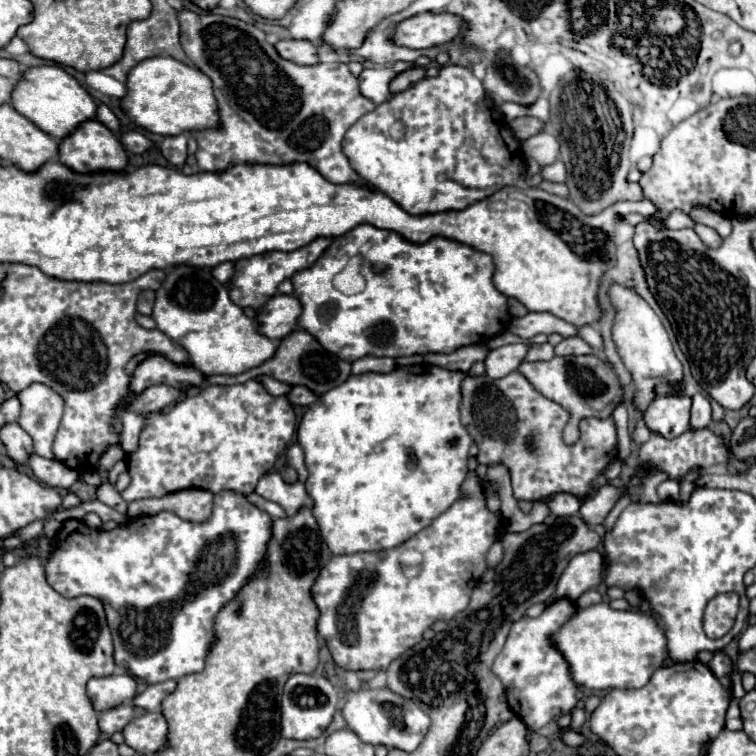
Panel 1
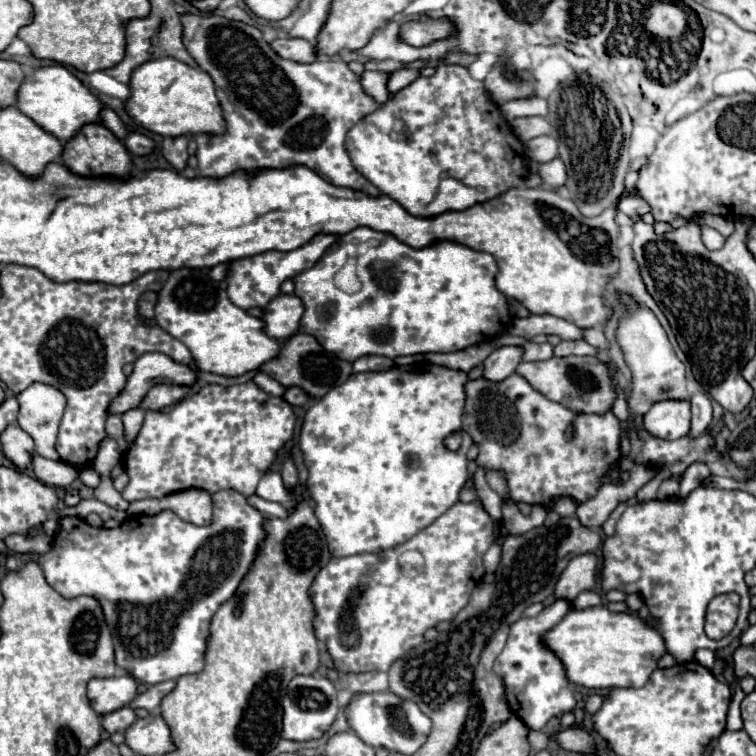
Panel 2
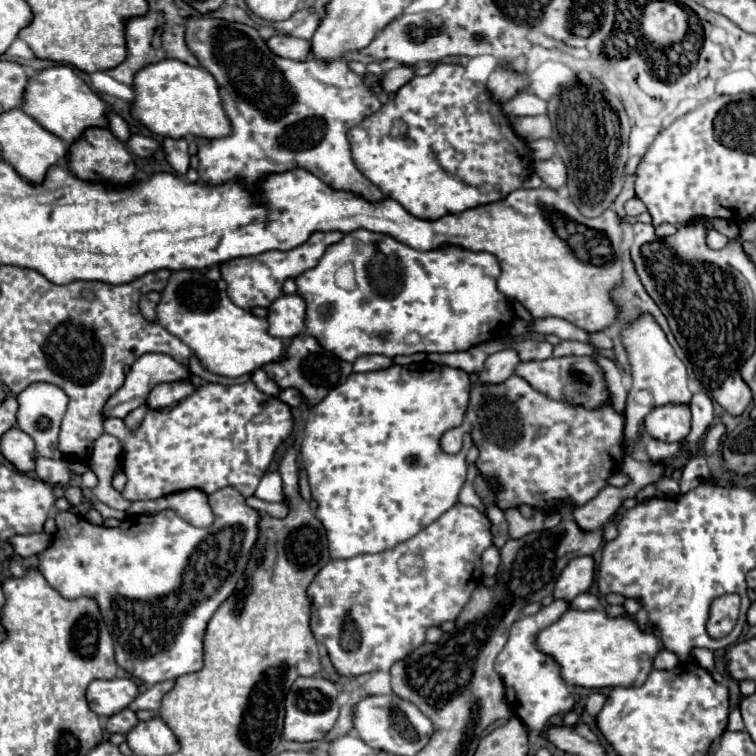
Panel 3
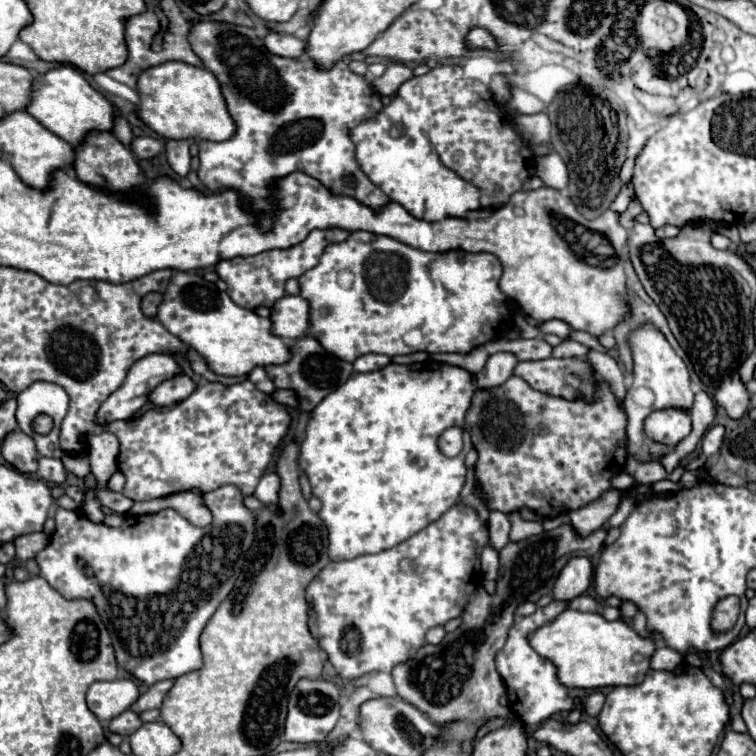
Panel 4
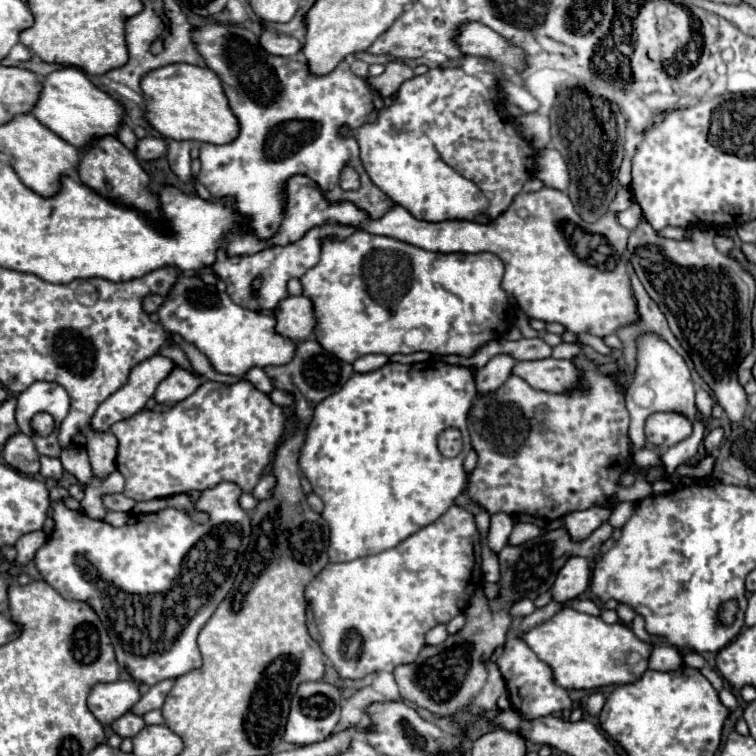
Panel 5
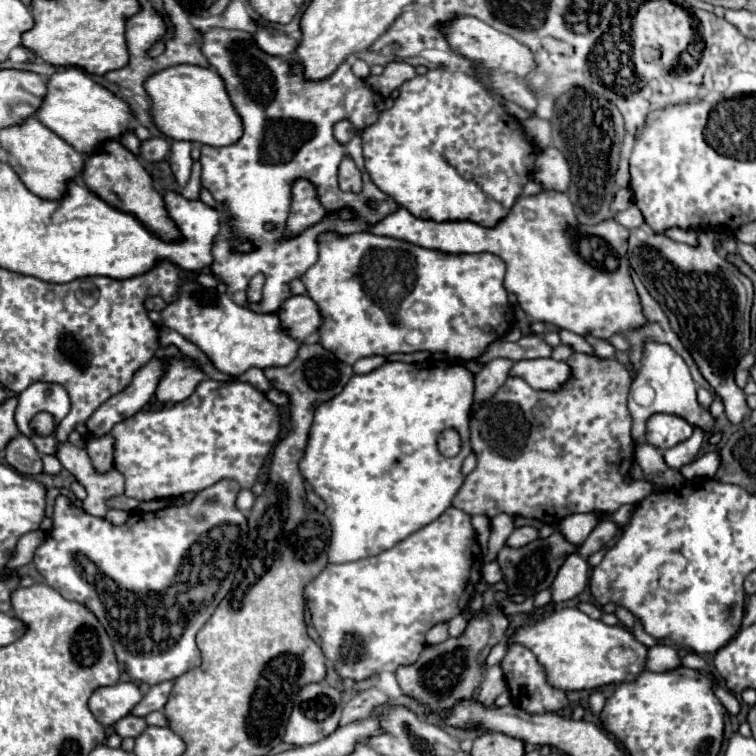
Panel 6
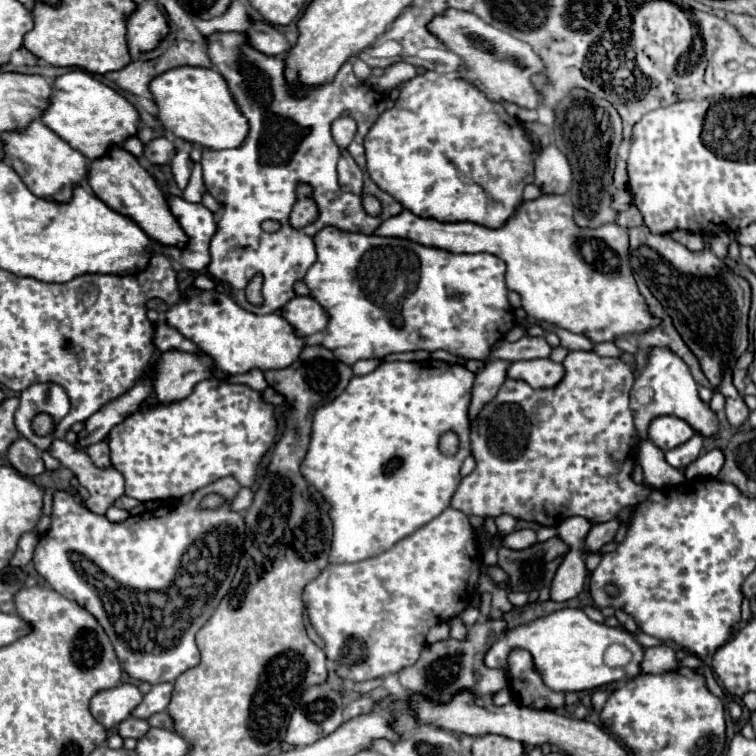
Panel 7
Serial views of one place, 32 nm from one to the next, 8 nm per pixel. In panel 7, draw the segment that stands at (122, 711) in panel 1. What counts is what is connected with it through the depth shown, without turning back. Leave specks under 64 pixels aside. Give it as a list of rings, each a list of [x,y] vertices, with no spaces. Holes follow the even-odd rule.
[[[128,716],[126,720],[122,720],[118,724],[118,734],[122,738],[134,738],[134,740],[138,740],[138,738],[142,738],[148,732],[148,728],[150,728],[150,724],[146,720],[136,720],[136,718]]]

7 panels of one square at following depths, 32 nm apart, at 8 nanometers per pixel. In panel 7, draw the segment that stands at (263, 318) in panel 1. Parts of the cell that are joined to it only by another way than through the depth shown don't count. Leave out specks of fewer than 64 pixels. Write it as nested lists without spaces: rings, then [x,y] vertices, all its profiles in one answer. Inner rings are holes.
[[[294,296],[288,304],[282,306],[280,316],[294,328],[296,336],[300,338],[324,330],[328,322],[324,308],[312,296]]]

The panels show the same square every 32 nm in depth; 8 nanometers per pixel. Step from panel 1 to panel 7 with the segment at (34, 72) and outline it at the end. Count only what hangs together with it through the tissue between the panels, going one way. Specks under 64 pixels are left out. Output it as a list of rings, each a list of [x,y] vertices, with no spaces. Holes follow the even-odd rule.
[[[70,70],[54,78],[52,94],[40,120],[88,160],[100,158],[114,144],[122,144],[128,136],[134,136],[138,128],[138,112],[134,106],[122,94],[94,80],[84,70]]]

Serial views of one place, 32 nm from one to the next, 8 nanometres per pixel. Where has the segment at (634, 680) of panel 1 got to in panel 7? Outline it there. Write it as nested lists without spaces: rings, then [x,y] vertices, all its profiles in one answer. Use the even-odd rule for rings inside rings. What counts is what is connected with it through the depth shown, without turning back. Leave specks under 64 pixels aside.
[[[562,608],[548,616],[536,618],[530,624],[516,626],[514,630],[506,632],[502,640],[498,640],[486,654],[486,666],[490,668],[506,668],[506,656],[512,648],[524,648],[534,656],[536,668],[542,672],[542,678],[548,688],[556,692],[578,692],[578,690],[592,690],[600,688],[610,682],[632,680],[640,672],[640,664],[644,658],[644,648],[634,640],[634,634],[626,632],[624,628],[612,628],[600,622],[590,620],[578,608]],[[612,644],[626,646],[634,656],[626,668],[610,668],[604,664],[604,652]]]

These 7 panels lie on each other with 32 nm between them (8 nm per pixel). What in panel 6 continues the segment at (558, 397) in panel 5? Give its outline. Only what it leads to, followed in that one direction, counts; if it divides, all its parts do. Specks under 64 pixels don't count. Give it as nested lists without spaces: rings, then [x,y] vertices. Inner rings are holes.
[[[574,352],[568,364],[572,368],[572,378],[562,390],[534,390],[522,378],[510,376],[492,398],[484,400],[472,412],[470,442],[478,456],[478,464],[474,472],[466,476],[454,498],[456,508],[466,514],[488,514],[490,518],[506,512],[554,524],[558,516],[562,520],[572,512],[602,512],[610,518],[622,504],[638,504],[652,494],[654,486],[648,480],[626,482],[636,450],[630,436],[632,418],[626,406],[632,376],[614,358],[596,358],[582,352]]]

